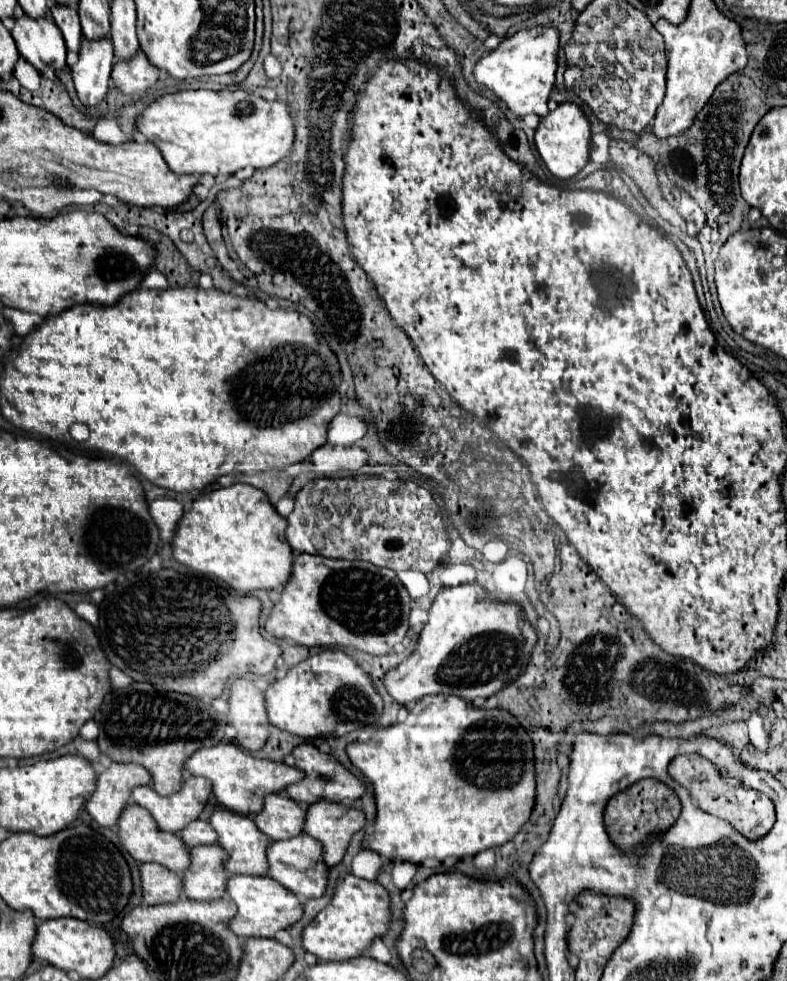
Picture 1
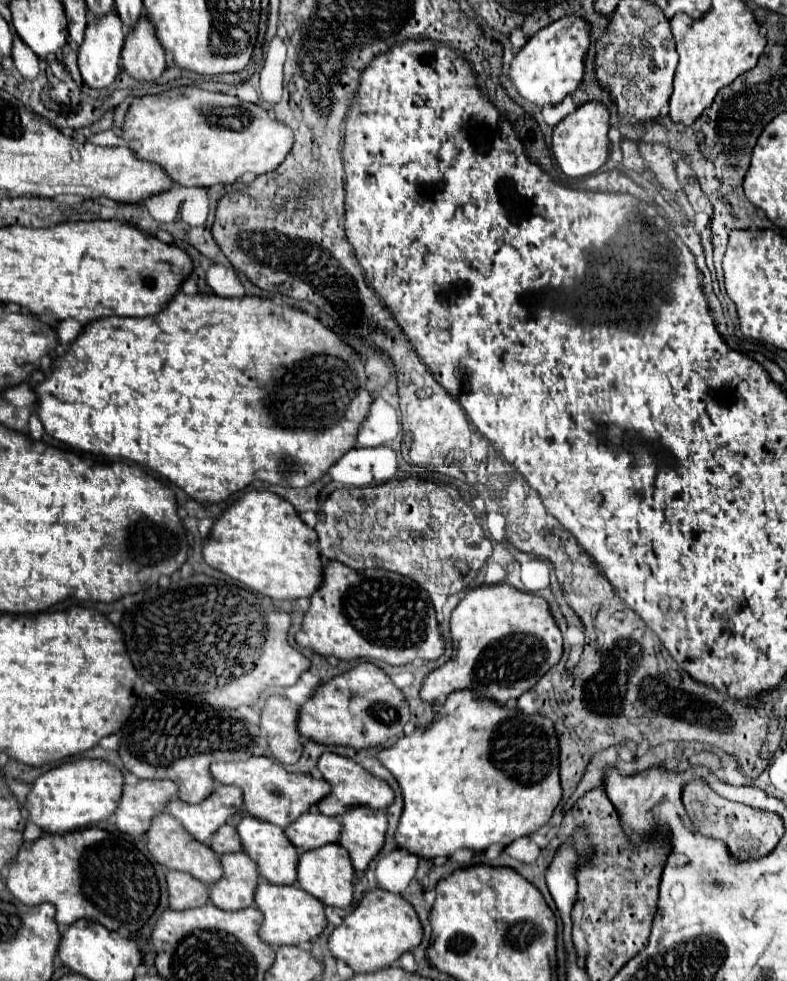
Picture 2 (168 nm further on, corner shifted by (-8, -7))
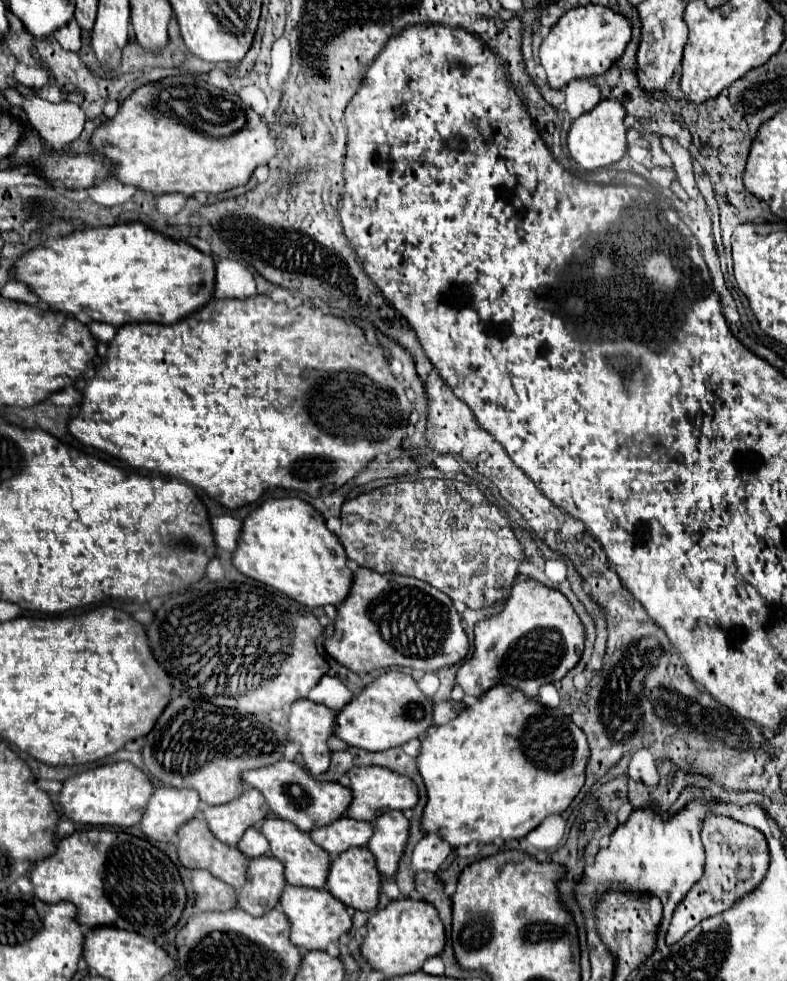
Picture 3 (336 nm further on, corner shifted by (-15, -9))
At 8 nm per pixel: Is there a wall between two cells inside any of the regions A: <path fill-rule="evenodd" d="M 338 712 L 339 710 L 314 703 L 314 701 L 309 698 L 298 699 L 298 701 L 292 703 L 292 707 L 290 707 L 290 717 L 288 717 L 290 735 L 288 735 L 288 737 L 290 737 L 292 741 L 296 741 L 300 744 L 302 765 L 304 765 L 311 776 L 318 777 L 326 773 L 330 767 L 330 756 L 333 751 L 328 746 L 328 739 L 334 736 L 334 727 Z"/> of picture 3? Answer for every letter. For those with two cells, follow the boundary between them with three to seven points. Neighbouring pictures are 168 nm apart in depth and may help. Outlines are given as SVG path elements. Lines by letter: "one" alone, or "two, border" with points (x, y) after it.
A: one

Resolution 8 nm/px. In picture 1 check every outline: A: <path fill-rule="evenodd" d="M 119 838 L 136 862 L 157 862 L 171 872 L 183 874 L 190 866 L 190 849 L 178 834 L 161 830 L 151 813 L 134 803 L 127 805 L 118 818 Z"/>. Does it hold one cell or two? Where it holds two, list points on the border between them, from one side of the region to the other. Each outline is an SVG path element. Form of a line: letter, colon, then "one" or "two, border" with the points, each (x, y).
A: one

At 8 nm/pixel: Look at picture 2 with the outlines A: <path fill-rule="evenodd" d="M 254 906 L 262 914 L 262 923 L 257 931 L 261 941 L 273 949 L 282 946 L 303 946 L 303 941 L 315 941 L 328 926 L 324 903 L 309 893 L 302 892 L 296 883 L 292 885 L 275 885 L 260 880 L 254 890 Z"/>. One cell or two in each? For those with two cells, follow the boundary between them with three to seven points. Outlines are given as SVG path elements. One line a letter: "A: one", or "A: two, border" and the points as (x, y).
A: one

